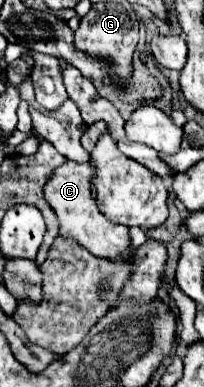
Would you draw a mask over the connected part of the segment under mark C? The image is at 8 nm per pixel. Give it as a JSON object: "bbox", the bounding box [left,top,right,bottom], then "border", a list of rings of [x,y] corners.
{"bbox":[44,161,132,259],"border":[[[70,161],[54,169],[50,181],[44,185],[44,197],[60,221],[60,237],[74,239],[96,257],[104,257],[104,259],[132,257],[132,241],[130,241],[128,229],[122,225],[110,223],[96,207],[96,201],[90,193],[92,175],[94,175],[94,167],[90,163],[80,165],[80,163]]]}

